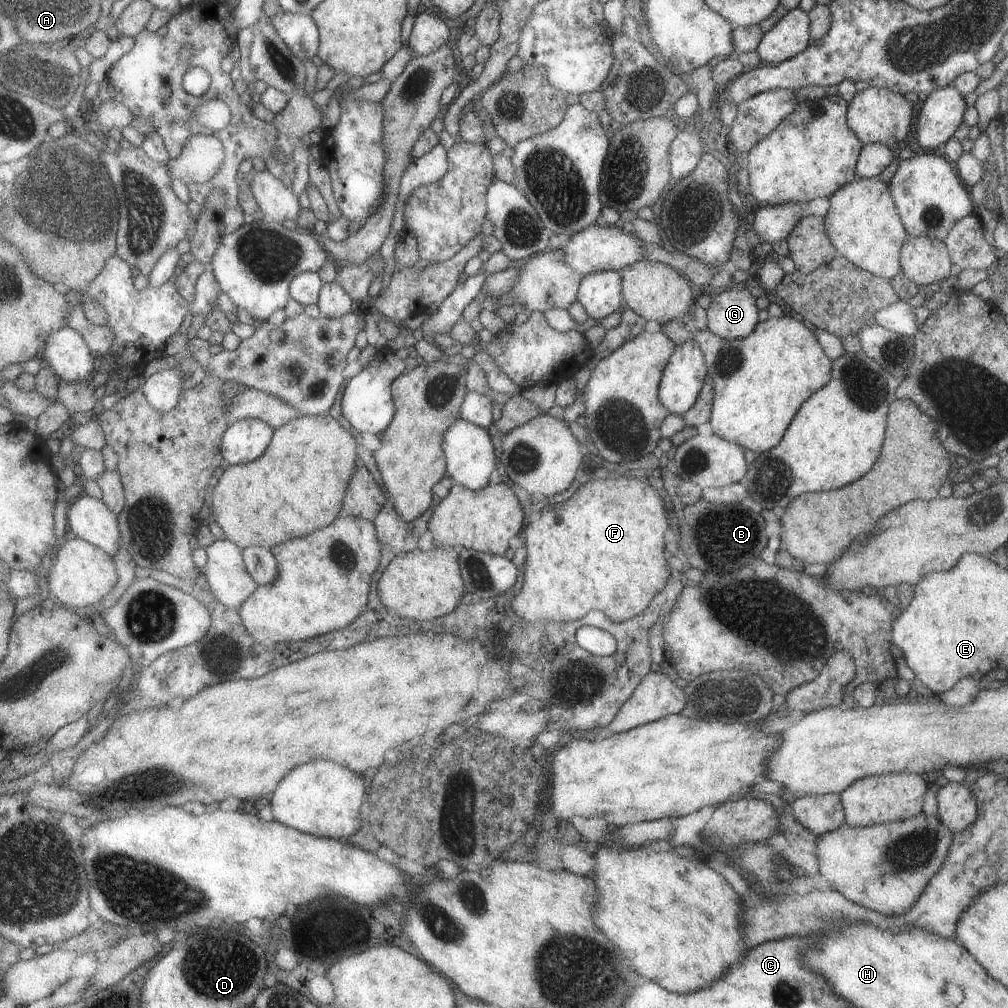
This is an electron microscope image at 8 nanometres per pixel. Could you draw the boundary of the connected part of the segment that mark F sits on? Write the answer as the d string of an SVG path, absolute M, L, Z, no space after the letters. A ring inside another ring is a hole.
M627 477L591 479L568 500L541 510L541 518L524 528L522 538L527 550L523 590L513 599L520 617L531 622L573 622L593 609L601 611L607 622L620 624L640 612L652 598L669 584L669 567L665 556L663 534L669 528L662 495L645 480Z

